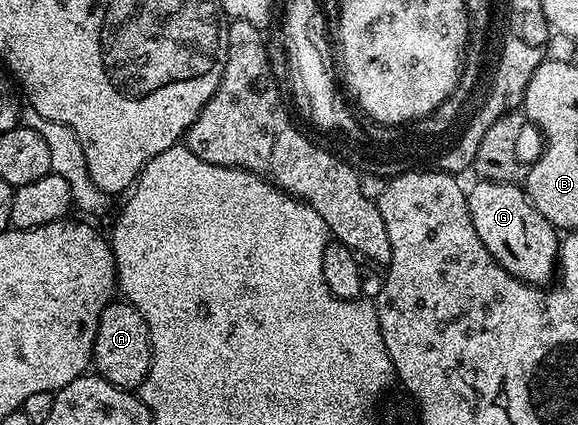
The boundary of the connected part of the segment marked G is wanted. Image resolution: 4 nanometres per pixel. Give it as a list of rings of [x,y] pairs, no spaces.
[[[481,178],[475,182],[472,188],[467,188],[466,194],[470,221],[474,221],[474,230],[478,237],[482,237],[482,245],[490,249],[494,261],[498,261],[498,265],[515,279],[533,285],[548,285],[556,271],[556,258],[560,255],[557,228],[534,209],[523,186]]]

